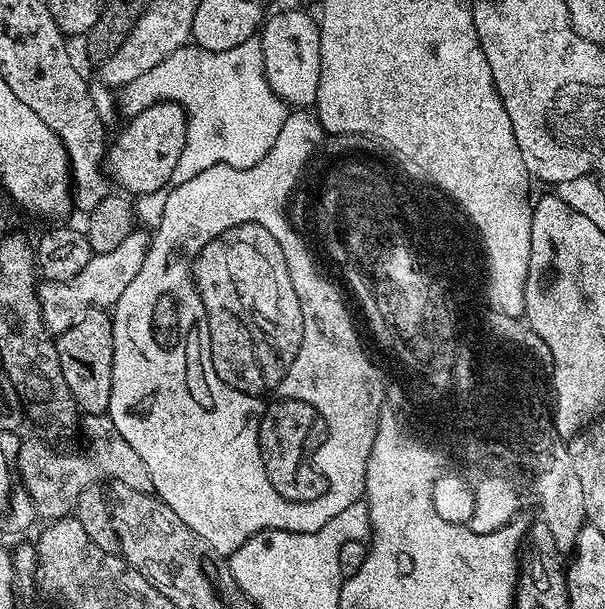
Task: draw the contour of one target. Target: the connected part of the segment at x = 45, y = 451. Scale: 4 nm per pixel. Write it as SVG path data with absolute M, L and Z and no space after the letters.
M90 413L83 418L84 421L84 437L88 440L88 446L85 447L84 453L71 453L68 449L55 449L52 445L47 445L44 441L25 440L21 447L21 453L18 458L18 466L20 465L20 473L18 469L18 477L24 480L24 489L28 492L27 500L35 509L35 516L45 522L51 523L60 517L67 517L73 512L78 503L78 495L82 495L82 491L86 491L86 487L97 484L100 477L108 477L109 482L121 481L126 483L126 487L134 487L134 491L142 491L143 493L153 492L152 480L150 479L150 470L146 468L146 462L138 456L138 451L134 451L134 447L130 447L130 443L126 443L126 439L122 439L122 435L118 432L118 427L114 427L114 423L102 413Z

